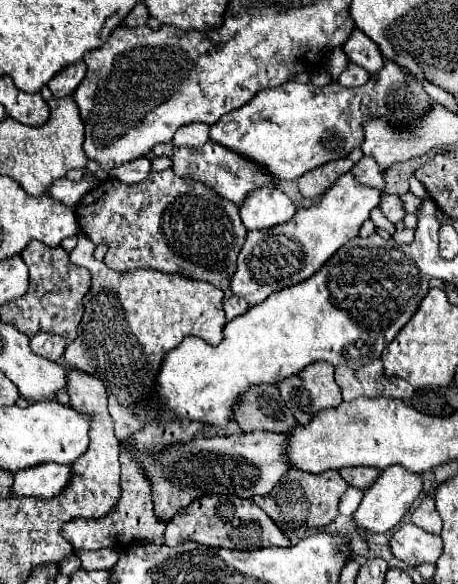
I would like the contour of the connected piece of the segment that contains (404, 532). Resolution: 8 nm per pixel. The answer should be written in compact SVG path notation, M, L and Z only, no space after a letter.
M412 523L402 525L390 539L392 555L410 567L436 561L442 555L442 539L440 535L428 533Z

